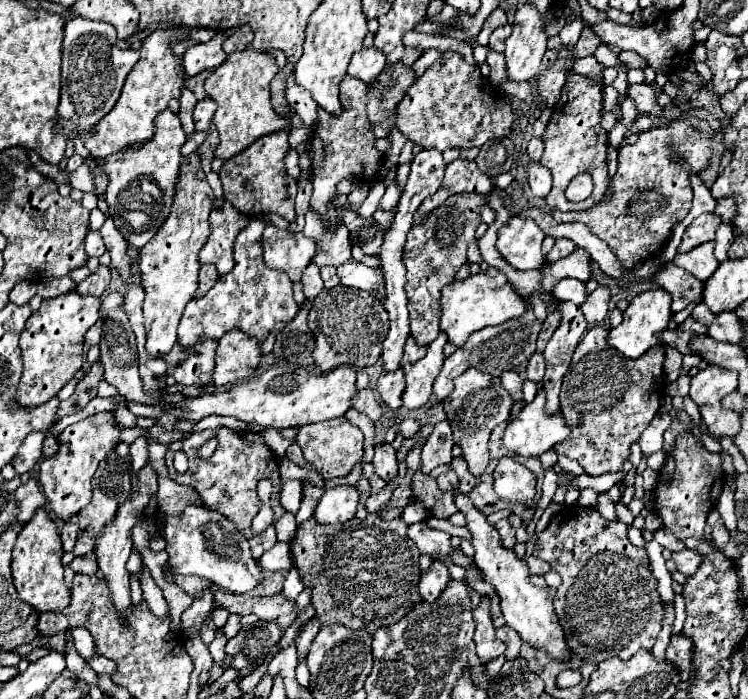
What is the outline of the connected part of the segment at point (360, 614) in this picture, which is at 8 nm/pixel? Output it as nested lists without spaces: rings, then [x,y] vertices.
[[[370,513],[366,519],[350,519],[348,523],[336,525],[320,525],[314,517],[300,523],[298,535],[292,539],[294,543],[294,565],[302,573],[302,581],[306,587],[314,587],[312,591],[312,605],[318,611],[318,619],[324,625],[344,623],[346,627],[360,629],[366,627],[370,635],[374,635],[380,627],[390,627],[402,619],[410,607],[420,603],[420,595],[416,591],[416,583],[420,579],[420,565],[418,557],[420,551],[414,547],[412,539],[406,535],[406,523],[402,517],[392,521],[382,521],[376,513]]]

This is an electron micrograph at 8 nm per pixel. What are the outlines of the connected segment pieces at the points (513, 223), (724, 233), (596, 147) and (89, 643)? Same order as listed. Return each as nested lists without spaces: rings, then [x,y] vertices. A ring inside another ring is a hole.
[[[514,215],[498,229],[496,249],[516,271],[538,269],[542,265],[544,237],[544,231],[532,219]]]
[[[720,223],[720,227],[716,229],[716,239],[714,241],[716,241],[716,251],[714,253],[720,261],[724,261],[726,251],[732,245],[732,227],[728,223]]]
[[[570,71],[566,75],[566,85],[562,89],[562,95],[560,95],[556,107],[554,107],[554,113],[552,113],[550,123],[548,123],[544,137],[542,137],[546,149],[544,149],[540,163],[544,167],[548,167],[552,177],[554,177],[554,187],[546,197],[546,203],[550,207],[556,207],[560,211],[590,209],[602,199],[602,195],[608,187],[608,167],[606,167],[608,143],[604,143],[606,135],[604,135],[602,125],[600,125],[600,115],[602,115],[602,87],[592,79]],[[578,173],[590,173],[592,175],[594,191],[586,201],[570,203],[564,197],[564,189],[568,187],[572,177],[576,177]]]
[[[76,627],[76,629],[72,629],[72,637],[74,638],[74,645],[76,645],[76,651],[80,653],[80,657],[88,659],[88,657],[92,657],[92,655],[96,653],[92,635],[90,635],[84,627]]]

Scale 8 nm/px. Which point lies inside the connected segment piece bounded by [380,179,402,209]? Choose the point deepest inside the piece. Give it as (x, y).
(392, 196)

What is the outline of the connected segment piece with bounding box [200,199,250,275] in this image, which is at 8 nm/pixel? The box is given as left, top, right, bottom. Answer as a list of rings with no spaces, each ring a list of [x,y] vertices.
[[[216,199],[210,213],[212,233],[200,251],[200,263],[216,265],[220,275],[234,267],[234,241],[236,235],[250,223],[250,217],[232,207],[226,199]]]

